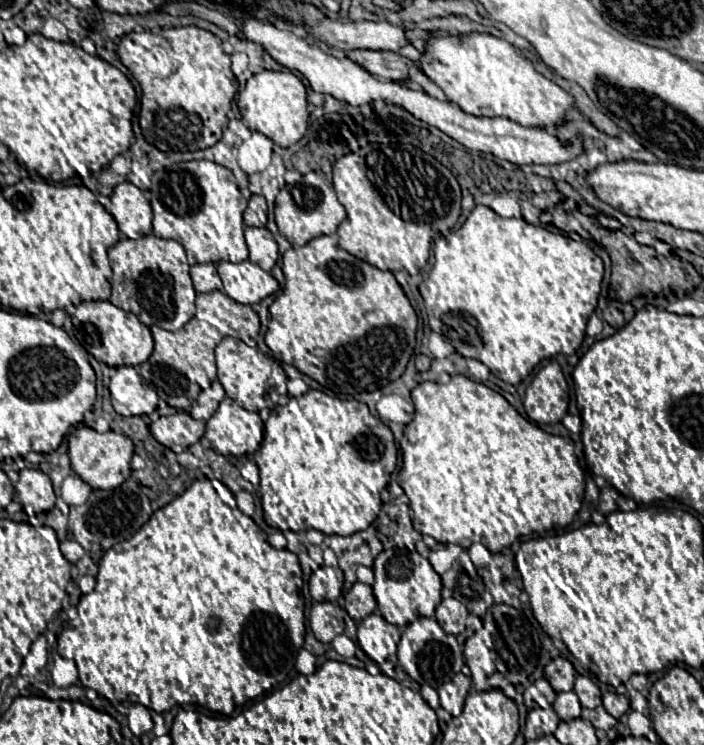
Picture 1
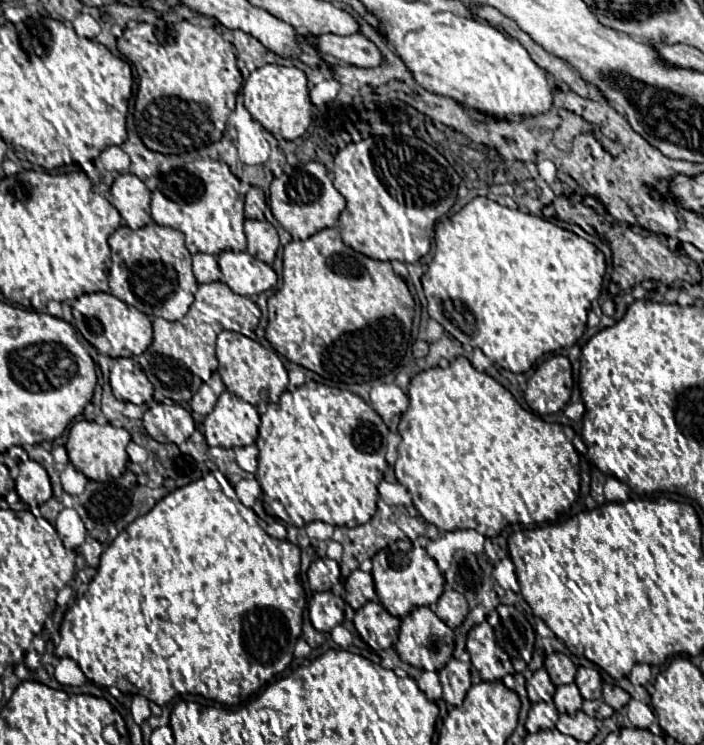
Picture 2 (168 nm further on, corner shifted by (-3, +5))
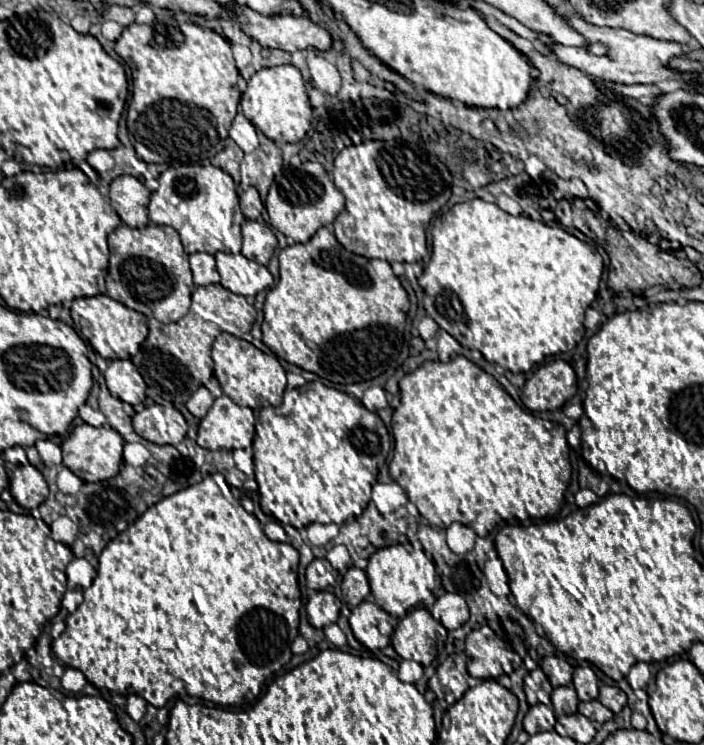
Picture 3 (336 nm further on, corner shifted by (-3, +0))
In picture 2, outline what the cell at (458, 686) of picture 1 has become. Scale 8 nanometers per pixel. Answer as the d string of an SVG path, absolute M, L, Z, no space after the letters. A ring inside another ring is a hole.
M451 659L441 671L438 672L443 690L443 699L455 707L463 703L465 693L472 686L470 663Z

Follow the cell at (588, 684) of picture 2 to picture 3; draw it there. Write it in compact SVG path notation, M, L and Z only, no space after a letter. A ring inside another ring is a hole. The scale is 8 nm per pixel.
M579 666L573 674L573 686L579 700L595 700L599 696L599 682L589 666Z

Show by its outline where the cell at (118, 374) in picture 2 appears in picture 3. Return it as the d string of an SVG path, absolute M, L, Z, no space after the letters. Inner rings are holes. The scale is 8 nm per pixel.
M111 360L105 370L105 382L115 398L131 406L143 404L147 386L131 360Z

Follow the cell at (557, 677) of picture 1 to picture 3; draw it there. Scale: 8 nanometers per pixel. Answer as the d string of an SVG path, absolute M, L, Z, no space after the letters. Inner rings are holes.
M547 656L547 658L543 658L541 668L547 674L547 678L549 678L553 688L571 686L573 684L573 678L571 678L573 676L573 668L569 666L569 662L565 662L565 660L557 658L557 656Z

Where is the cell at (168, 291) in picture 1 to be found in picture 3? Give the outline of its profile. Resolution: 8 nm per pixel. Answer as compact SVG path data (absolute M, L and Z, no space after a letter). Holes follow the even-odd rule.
M121 224L109 234L109 250L107 296L163 324L177 322L187 314L195 284L189 270L189 256L171 226L147 224L145 228L129 228Z

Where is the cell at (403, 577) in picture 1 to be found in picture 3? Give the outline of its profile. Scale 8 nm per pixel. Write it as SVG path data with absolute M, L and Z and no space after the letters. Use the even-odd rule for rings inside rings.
M403 544L377 550L369 558L365 572L375 604L395 618L403 618L411 608L419 608L419 606L431 608L437 600L437 590L441 586L433 560L427 558L423 550L413 550L413 546L403 546Z

